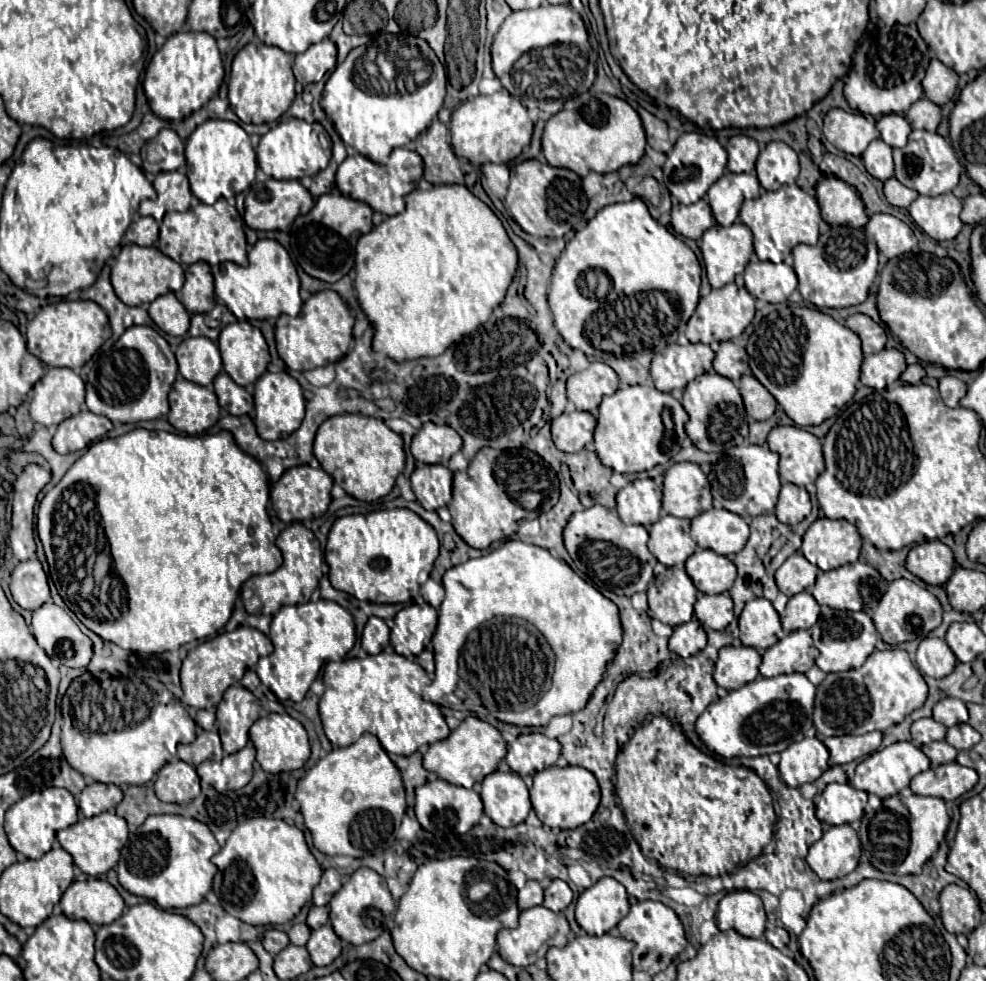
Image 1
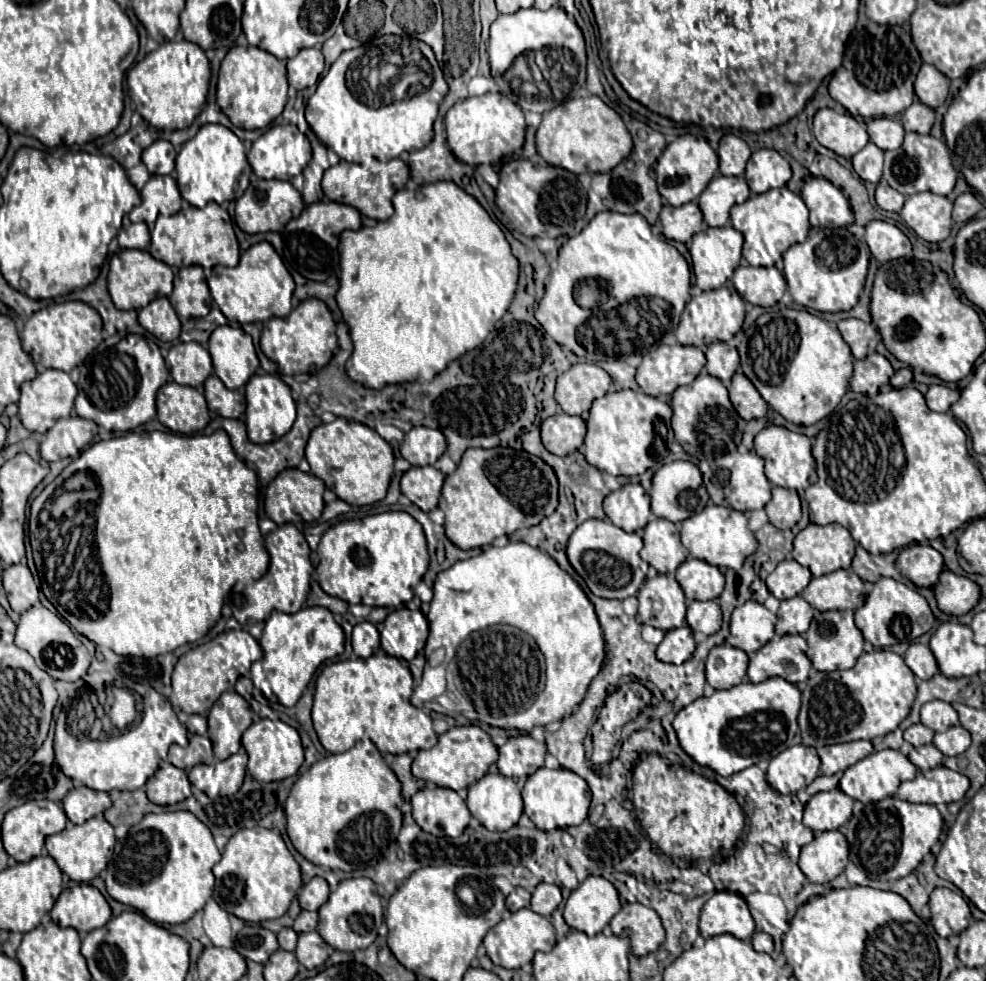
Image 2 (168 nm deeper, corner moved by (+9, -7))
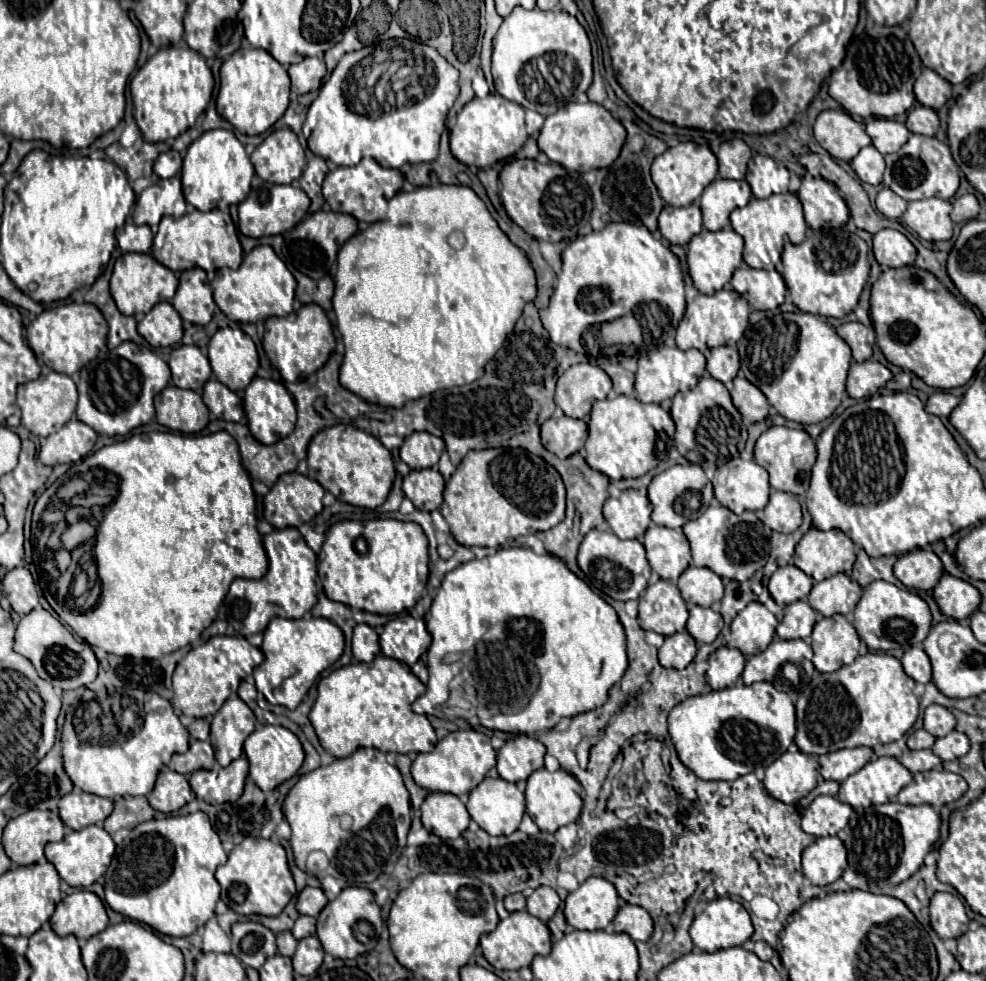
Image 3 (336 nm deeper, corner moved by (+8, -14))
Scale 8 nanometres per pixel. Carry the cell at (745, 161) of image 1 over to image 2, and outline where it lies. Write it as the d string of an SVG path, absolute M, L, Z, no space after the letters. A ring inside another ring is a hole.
M728 133L720 139L718 157L720 157L720 173L722 175L744 175L746 163L750 159L750 149L748 149L746 141Z

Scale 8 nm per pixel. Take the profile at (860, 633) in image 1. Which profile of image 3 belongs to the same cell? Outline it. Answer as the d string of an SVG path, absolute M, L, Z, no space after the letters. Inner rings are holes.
M841 616L821 618L811 634L813 646L813 664L819 672L837 672L841 666L853 664L859 656L859 634L853 624Z

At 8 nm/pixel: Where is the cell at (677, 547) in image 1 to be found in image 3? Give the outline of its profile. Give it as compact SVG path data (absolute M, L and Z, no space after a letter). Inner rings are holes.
M653 524L643 536L643 546L653 572L657 572L663 580L677 582L679 574L691 562L689 542L681 530Z

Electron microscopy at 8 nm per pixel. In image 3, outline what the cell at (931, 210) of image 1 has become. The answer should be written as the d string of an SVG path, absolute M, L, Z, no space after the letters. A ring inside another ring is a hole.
M927 198L909 202L903 222L927 242L941 242L953 236L953 222L949 218L951 204L941 198Z

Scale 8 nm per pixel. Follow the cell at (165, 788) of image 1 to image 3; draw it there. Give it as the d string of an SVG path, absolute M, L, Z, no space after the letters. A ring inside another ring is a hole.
M163 770L147 800L155 810L163 814L171 814L183 808L189 800L193 800L193 792L187 782L187 776L175 770Z

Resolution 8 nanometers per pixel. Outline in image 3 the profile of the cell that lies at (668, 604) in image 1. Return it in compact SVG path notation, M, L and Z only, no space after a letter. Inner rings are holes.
M659 580L645 588L639 596L639 624L643 630L653 630L663 636L685 630L687 606L681 592L669 580Z

